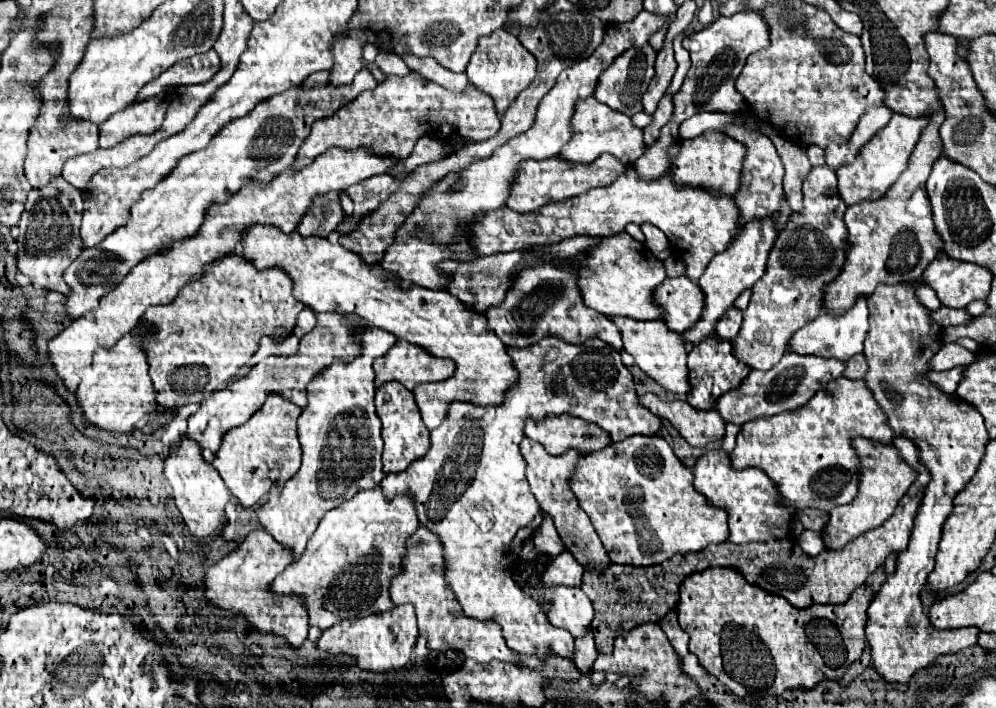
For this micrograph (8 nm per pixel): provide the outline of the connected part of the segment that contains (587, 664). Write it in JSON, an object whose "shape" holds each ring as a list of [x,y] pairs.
{"shape":[[[587,633],[581,639],[575,639],[575,653],[573,653],[573,663],[577,665],[577,669],[581,671],[581,675],[587,675],[587,671],[591,669],[593,661],[597,659],[597,649],[595,649],[595,641],[593,635]]]}

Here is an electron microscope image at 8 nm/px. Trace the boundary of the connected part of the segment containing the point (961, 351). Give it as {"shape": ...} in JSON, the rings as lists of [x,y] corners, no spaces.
{"shape":[[[945,343],[939,349],[939,353],[935,353],[935,357],[931,359],[931,367],[935,371],[947,371],[959,365],[969,365],[971,361],[977,361],[977,359],[979,359],[977,353],[971,353],[957,343]]]}

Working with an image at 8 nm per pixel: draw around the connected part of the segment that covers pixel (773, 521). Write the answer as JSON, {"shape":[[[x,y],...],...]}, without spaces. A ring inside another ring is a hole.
{"shape":[[[721,449],[709,451],[697,459],[693,467],[695,489],[707,497],[707,503],[721,507],[729,517],[729,541],[749,543],[749,541],[771,541],[791,537],[789,523],[795,515],[793,509],[781,505],[777,487],[761,469],[733,469],[729,455]],[[759,537],[759,539],[757,539]]]}

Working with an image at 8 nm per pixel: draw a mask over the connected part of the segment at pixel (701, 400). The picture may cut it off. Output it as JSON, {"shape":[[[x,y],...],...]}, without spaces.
{"shape":[[[703,339],[699,345],[695,345],[691,351],[689,351],[689,359],[687,359],[687,367],[689,367],[689,381],[691,381],[691,391],[687,395],[687,403],[695,409],[701,409],[701,411],[709,411],[709,409],[715,409],[715,401],[731,391],[731,389],[737,389],[743,381],[743,377],[749,375],[749,367],[743,365],[741,361],[735,359],[733,355],[733,349],[731,349],[731,343],[729,341],[721,341],[721,339]]]}

